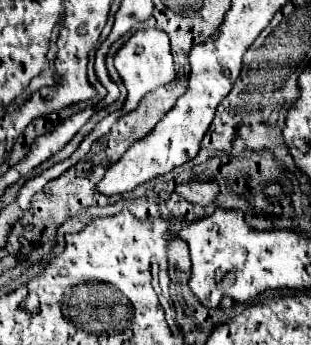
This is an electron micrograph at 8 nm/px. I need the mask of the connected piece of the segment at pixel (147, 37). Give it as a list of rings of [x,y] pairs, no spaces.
[[[157,27],[139,29],[115,55],[115,67],[127,87],[127,101],[123,105],[123,113],[129,113],[137,107],[137,103],[151,91],[155,91],[159,85],[167,85],[177,77],[175,65],[173,65],[173,53],[169,45],[169,37],[165,31]]]

